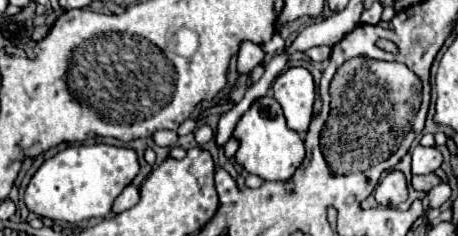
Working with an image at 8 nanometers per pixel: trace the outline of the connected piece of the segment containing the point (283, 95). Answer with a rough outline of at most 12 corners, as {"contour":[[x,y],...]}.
{"contour":[[289,68],[273,82],[287,126],[305,136],[315,102],[313,76]]}

